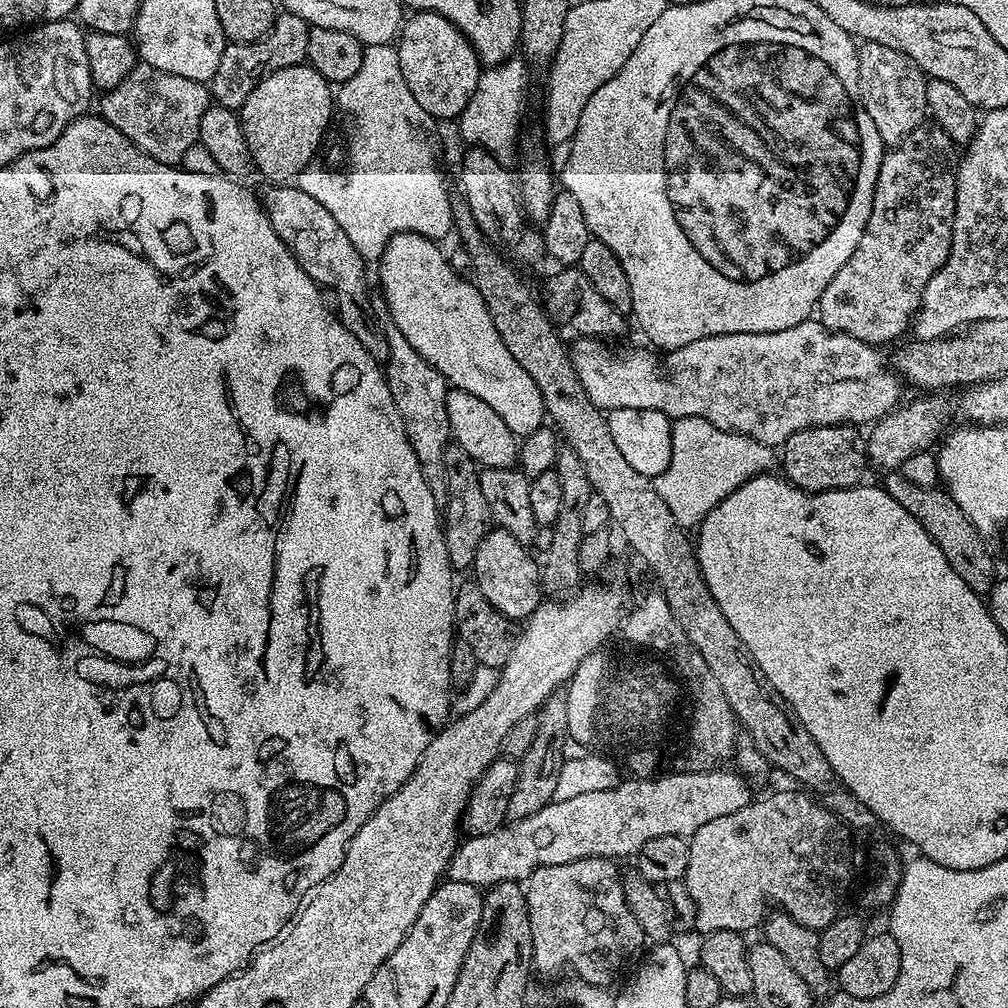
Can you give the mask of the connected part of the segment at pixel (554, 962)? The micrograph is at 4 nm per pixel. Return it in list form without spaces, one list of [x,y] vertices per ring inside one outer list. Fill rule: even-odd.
[[[595,856],[594,858],[586,858],[578,862],[566,862],[562,866],[542,866],[535,868],[531,876],[526,881],[526,893],[528,899],[528,910],[530,918],[530,930],[533,932],[532,942],[532,962],[537,973],[539,972],[556,972],[563,964],[572,964],[571,970],[577,977],[585,980],[585,982],[595,985],[608,986],[610,982],[623,970],[628,964],[628,959],[639,950],[643,949],[646,944],[646,939],[642,929],[634,914],[630,912],[630,907],[627,906],[626,894],[624,893],[624,881],[622,879],[622,872],[615,868],[611,859],[603,856]]]

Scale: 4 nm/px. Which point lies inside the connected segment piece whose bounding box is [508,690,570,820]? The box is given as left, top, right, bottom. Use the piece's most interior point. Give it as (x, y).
(538, 770)

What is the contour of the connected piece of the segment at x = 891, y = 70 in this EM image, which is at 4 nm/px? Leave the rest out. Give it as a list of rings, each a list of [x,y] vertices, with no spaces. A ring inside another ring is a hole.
[[[864,42],[858,48],[858,90],[860,101],[878,130],[885,146],[900,144],[910,134],[910,130],[919,128],[928,116],[926,86],[928,80],[915,62],[906,54],[893,50],[891,46],[878,46],[878,42]]]

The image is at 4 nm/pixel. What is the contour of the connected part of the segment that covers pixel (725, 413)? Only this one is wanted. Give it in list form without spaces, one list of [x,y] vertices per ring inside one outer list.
[[[809,318],[798,322],[798,326],[790,326],[786,330],[774,330],[773,332],[743,332],[742,334],[726,334],[725,336],[707,336],[698,338],[698,342],[690,342],[681,348],[665,351],[663,355],[659,351],[652,352],[611,352],[603,339],[580,338],[576,345],[571,345],[570,355],[572,365],[582,382],[582,390],[594,402],[594,406],[605,413],[614,410],[658,410],[663,416],[672,420],[678,418],[706,418],[714,426],[718,426],[727,432],[737,432],[743,436],[754,438],[762,442],[767,448],[776,450],[784,445],[790,438],[790,434],[798,434],[798,430],[806,430],[814,426],[830,426],[831,424],[851,424],[853,426],[871,426],[883,418],[886,413],[901,403],[900,387],[902,381],[895,371],[884,361],[884,356],[879,347],[867,344],[856,338],[850,338],[841,332],[832,332],[819,319]]]

